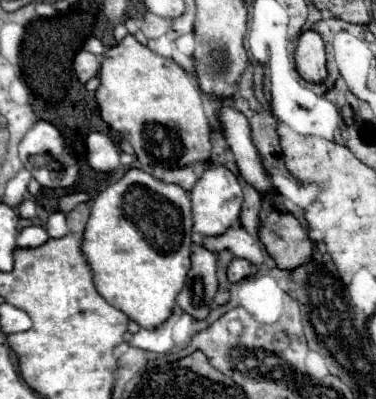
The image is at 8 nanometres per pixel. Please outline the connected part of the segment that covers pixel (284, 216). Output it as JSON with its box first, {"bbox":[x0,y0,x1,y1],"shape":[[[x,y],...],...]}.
{"bbox":[261,210,315,270],"shape":[[[273,210],[261,224],[261,242],[265,244],[269,256],[281,270],[295,270],[313,260],[315,244],[309,240],[307,230],[289,212]]]}

